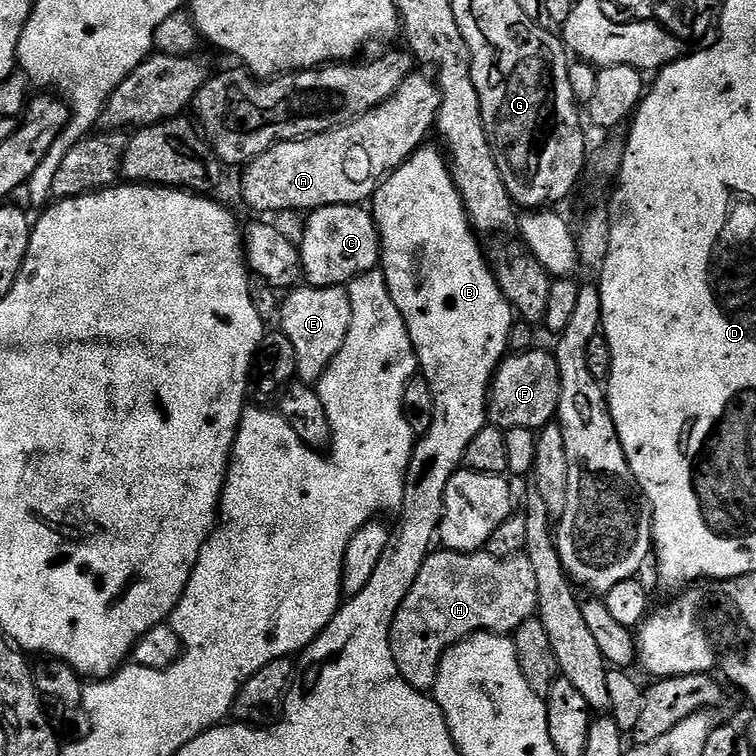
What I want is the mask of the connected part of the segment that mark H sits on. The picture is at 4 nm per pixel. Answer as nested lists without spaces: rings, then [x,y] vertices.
[[[486,550],[478,552],[439,551],[433,551],[428,555],[422,570],[418,570],[418,578],[414,582],[414,586],[410,586],[410,594],[406,594],[406,602],[402,602],[390,630],[390,650],[394,654],[394,662],[398,662],[398,674],[402,674],[402,678],[406,678],[406,682],[410,682],[410,686],[414,686],[414,690],[425,694],[431,693],[435,689],[440,659],[446,655],[449,648],[453,648],[455,644],[462,642],[468,636],[473,636],[476,632],[515,634],[518,626],[522,626],[522,622],[533,619],[537,615],[536,607],[538,606],[538,582],[534,579],[534,566],[530,566],[527,556],[521,554],[510,558],[494,558]]]

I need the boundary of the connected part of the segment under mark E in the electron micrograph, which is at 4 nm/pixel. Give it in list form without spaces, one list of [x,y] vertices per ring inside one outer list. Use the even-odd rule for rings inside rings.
[[[297,286],[283,297],[278,328],[294,345],[296,374],[303,383],[311,386],[319,385],[322,374],[326,374],[330,362],[334,362],[334,354],[338,354],[338,350],[342,350],[346,342],[351,317],[352,303],[348,297],[348,289],[344,286],[338,288]]]

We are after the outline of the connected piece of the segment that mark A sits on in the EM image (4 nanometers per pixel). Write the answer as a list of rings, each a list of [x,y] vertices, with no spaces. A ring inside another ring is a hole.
[[[413,74],[398,86],[396,94],[382,102],[374,110],[362,114],[353,124],[326,130],[305,140],[282,142],[266,154],[254,158],[244,169],[240,180],[240,192],[244,200],[256,212],[301,212],[307,214],[318,208],[339,204],[359,204],[371,201],[385,176],[402,166],[418,149],[425,147],[428,135],[436,128],[436,116],[440,112],[440,90],[435,79]]]

